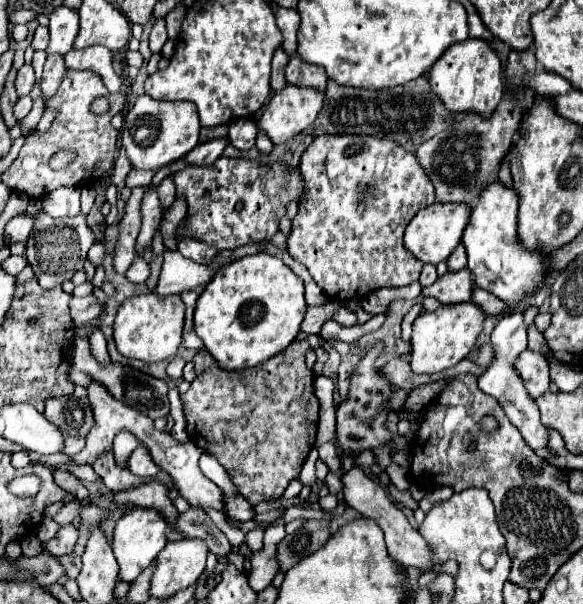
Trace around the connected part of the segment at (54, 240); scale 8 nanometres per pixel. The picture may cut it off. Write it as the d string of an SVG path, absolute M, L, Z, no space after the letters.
M78 215L72 219L54 219L50 227L42 227L40 231L34 229L32 235L26 241L26 261L34 269L38 283L42 283L44 289L54 289L62 285L64 281L72 279L72 275L80 269L84 269L86 253L90 245L94 243L94 231L86 227L86 217Z

